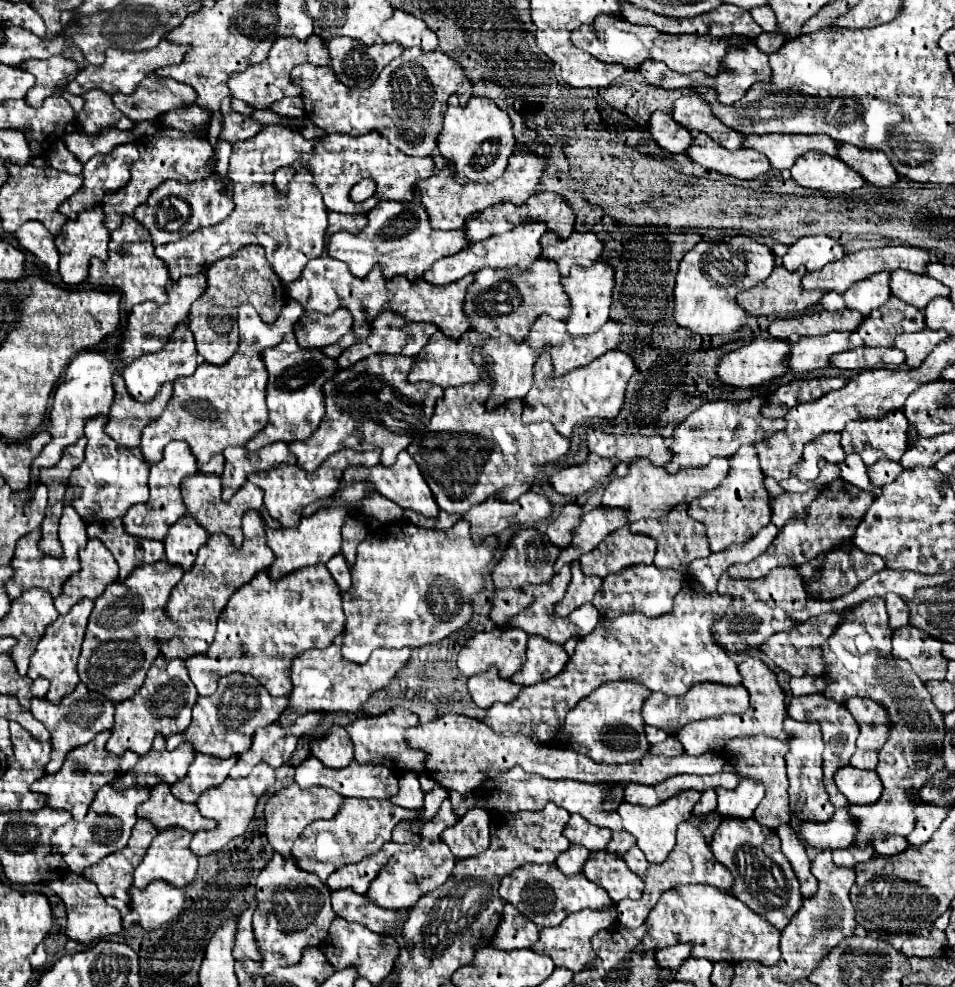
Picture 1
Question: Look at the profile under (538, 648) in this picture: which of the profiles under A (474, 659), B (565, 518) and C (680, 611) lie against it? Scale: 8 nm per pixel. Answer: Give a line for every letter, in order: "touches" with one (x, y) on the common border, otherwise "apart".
A: touches (525, 660)
B: apart
C: touches (549, 678)

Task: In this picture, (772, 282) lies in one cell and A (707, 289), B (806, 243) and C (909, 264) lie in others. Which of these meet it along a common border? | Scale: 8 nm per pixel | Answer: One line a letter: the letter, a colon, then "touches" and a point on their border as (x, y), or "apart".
A: touches (749, 288)
B: touches (795, 270)
C: touches (809, 289)

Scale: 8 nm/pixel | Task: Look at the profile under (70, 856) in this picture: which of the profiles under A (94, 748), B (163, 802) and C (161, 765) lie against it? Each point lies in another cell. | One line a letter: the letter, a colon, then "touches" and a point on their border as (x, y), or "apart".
A: touches (91, 802)
B: touches (141, 803)
C: touches (139, 786)

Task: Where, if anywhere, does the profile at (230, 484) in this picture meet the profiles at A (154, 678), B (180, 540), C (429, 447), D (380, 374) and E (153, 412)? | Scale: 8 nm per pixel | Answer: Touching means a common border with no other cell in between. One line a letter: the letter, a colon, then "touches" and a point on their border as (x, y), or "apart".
A: apart
B: apart
C: apart
D: touches (291, 453)
E: apart

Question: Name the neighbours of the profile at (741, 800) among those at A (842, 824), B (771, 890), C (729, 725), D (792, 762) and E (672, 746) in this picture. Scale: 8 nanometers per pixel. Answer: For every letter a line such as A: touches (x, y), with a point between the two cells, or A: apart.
A: apart
B: touches (737, 817)
C: apart
D: apart
E: apart

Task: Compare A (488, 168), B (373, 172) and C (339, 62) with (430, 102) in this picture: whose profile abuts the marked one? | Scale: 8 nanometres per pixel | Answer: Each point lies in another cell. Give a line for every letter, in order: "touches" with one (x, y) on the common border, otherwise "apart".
A: touches (442, 117)
B: touches (383, 137)
C: touches (366, 87)

